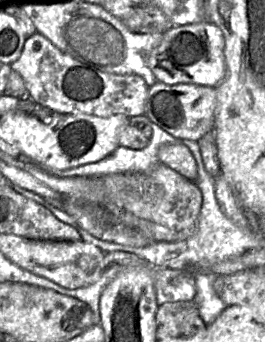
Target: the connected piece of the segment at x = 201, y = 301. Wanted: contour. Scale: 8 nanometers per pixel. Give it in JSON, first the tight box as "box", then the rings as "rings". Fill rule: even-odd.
{"box":[192,269,227,325],"rings":[[[203,269],[196,270],[195,274],[197,293],[192,301],[195,301],[198,314],[206,325],[212,323],[227,308],[214,290],[213,284],[217,276],[219,275]]]}

